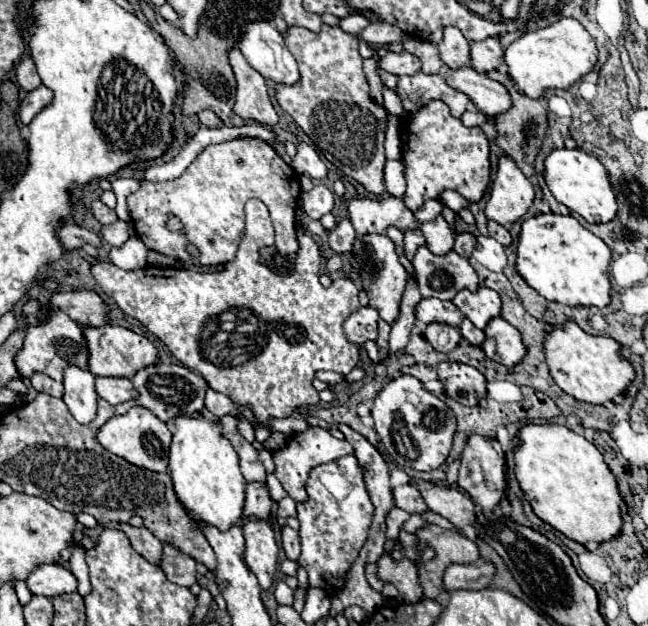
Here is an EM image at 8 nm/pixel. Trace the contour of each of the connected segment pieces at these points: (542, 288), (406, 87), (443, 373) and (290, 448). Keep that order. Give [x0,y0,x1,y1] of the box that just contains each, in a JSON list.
[[517,215,611,307],[397,71,469,117],[439,361,487,407],[273,427,353,503]]

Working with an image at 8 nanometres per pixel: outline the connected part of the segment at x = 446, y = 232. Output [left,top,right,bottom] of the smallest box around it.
[421,215,455,255]

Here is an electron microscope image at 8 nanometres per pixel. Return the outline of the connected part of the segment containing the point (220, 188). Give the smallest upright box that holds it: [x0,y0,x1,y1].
[127,139,299,271]

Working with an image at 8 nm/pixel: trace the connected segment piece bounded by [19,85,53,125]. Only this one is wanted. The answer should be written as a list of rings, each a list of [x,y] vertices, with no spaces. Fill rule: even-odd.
[[[45,85],[29,91],[29,93],[25,95],[25,99],[21,101],[21,107],[19,107],[19,117],[21,117],[21,121],[23,121],[25,125],[29,125],[31,119],[33,119],[43,107],[47,107],[51,101],[53,101],[53,93],[51,93],[51,89],[47,89]]]

